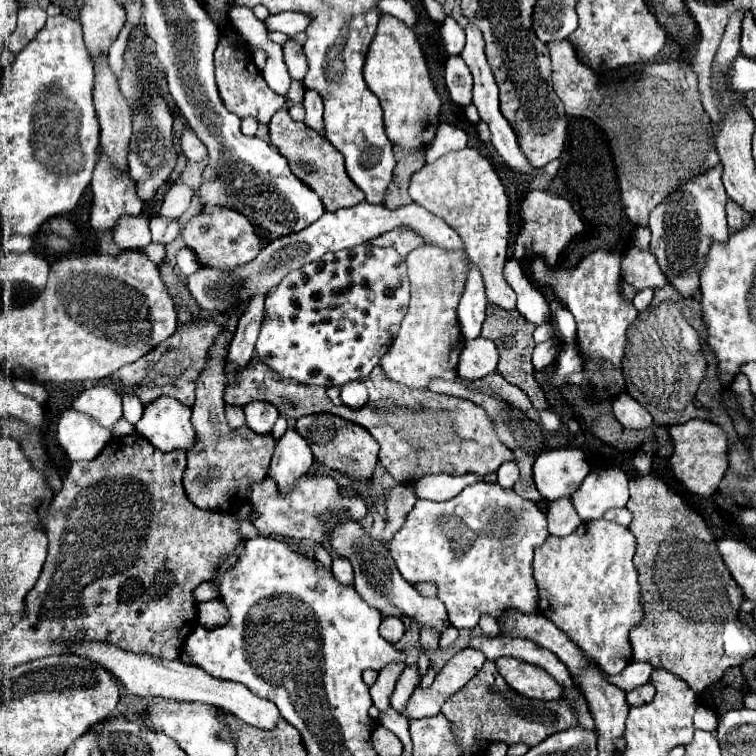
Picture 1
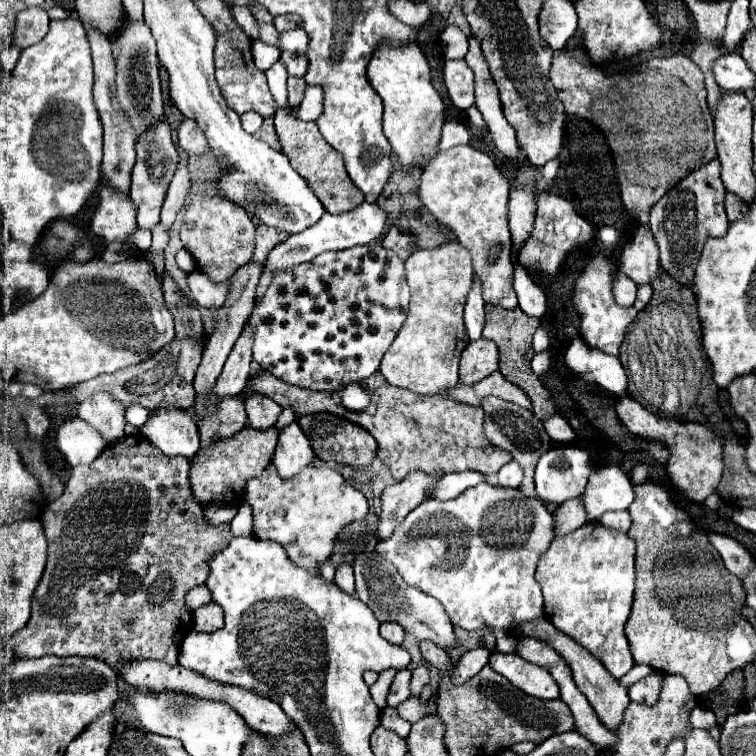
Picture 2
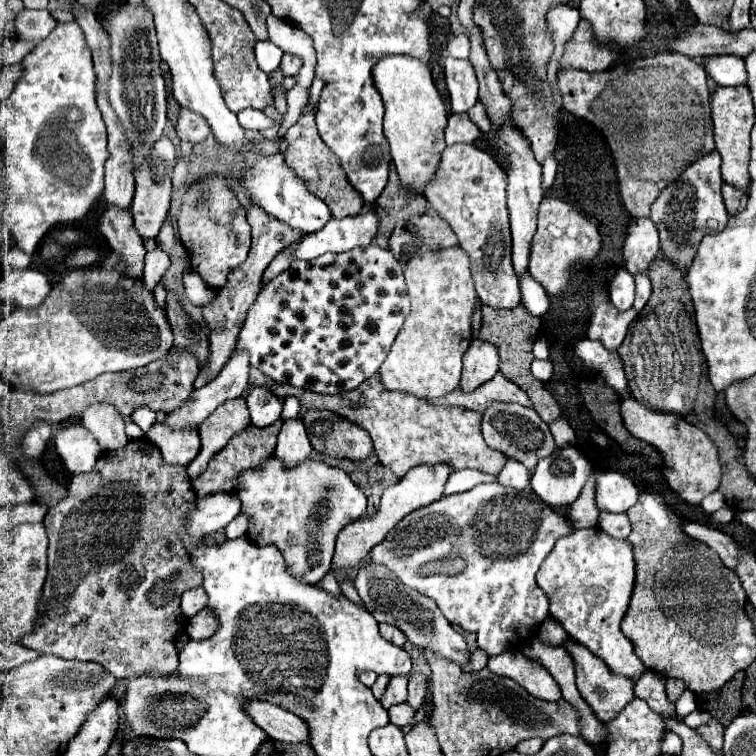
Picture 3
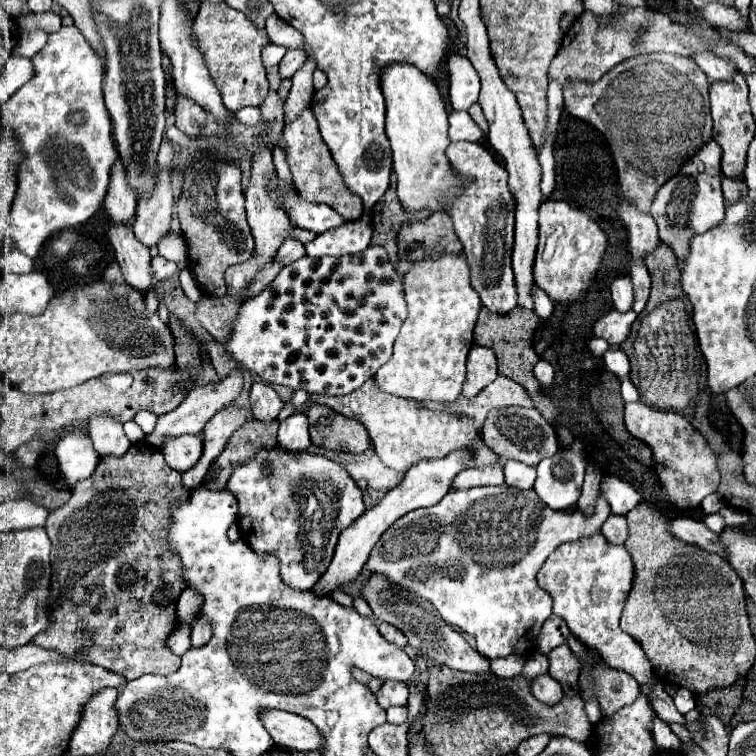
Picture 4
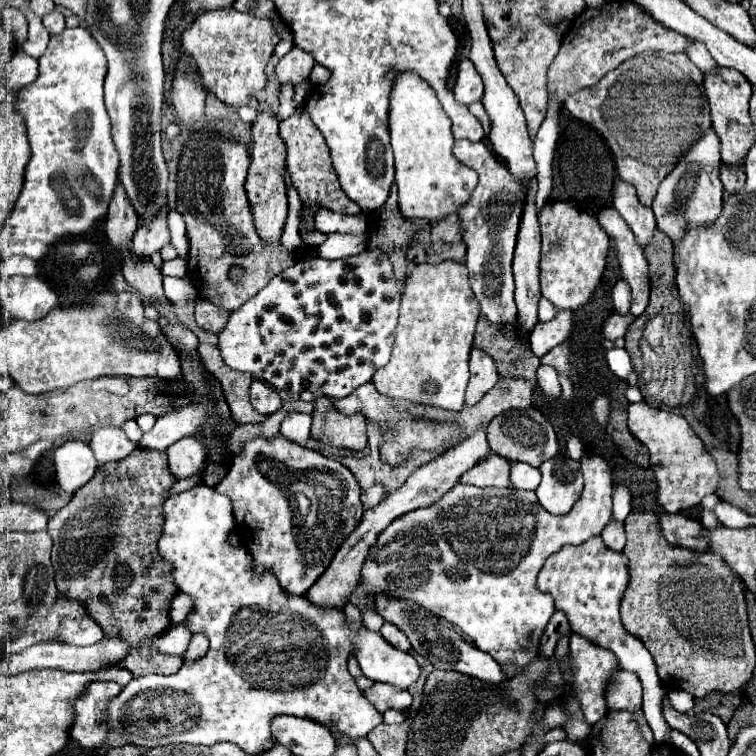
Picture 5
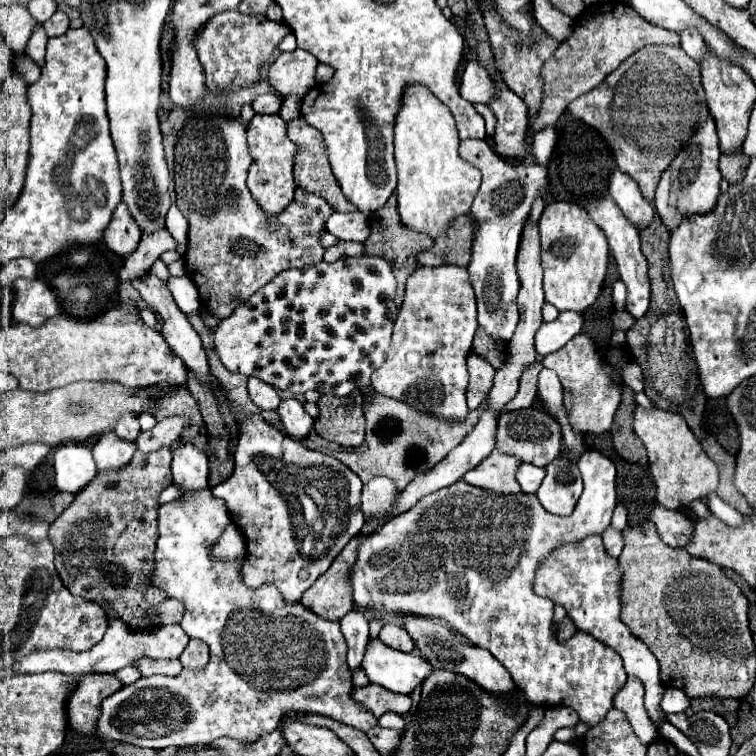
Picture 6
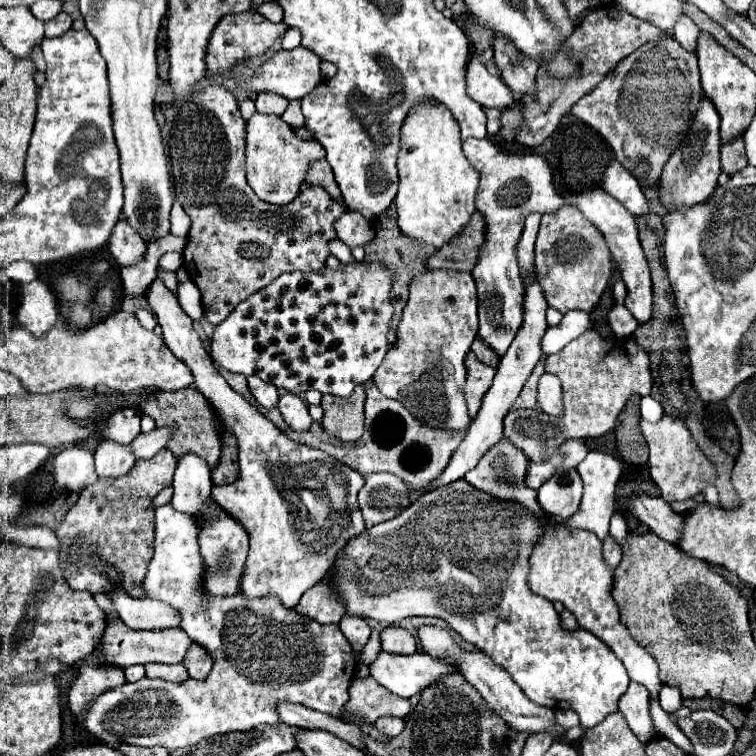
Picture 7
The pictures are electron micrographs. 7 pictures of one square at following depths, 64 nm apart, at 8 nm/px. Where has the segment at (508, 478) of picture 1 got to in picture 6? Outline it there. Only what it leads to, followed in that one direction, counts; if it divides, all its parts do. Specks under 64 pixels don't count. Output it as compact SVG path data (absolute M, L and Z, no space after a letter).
M522 464L518 468L518 474L516 474L518 484L522 486L522 490L526 494L534 494L538 490L538 486L542 484L544 476L546 476L546 468L538 468L538 466L532 466L532 464Z

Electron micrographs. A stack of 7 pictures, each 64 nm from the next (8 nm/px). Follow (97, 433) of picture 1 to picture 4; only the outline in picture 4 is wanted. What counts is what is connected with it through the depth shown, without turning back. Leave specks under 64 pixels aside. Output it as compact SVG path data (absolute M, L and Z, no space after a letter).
M70 432L62 436L54 454L66 488L74 488L74 484L92 476L96 464L100 462L96 450L92 448L90 436L84 432Z

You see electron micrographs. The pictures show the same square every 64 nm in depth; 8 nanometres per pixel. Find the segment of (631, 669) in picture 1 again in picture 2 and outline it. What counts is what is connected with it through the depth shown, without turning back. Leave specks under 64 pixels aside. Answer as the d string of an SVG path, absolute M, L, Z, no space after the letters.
M636 664L626 676L622 676L620 678L620 682L624 684L624 686L632 686L634 682L638 682L638 680L642 680L648 672L652 672L652 668L648 668L648 666L644 666L644 664Z

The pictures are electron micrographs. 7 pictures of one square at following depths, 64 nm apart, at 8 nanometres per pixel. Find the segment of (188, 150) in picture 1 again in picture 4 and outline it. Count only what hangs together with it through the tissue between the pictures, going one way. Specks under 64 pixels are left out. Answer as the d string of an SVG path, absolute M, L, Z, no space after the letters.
M176 96L176 108L174 108L174 116L176 116L176 126L190 136L196 136L204 130L206 124L206 112L200 108L200 104L188 100L186 96Z

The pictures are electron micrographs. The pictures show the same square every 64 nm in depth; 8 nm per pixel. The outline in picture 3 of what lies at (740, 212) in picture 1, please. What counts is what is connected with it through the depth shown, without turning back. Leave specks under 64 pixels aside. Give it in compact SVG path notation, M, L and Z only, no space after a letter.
M730 184L722 186L722 196L724 196L724 204L726 204L728 214L740 212L746 206L746 200L748 200L748 192L746 190L740 190L740 188L730 186Z

